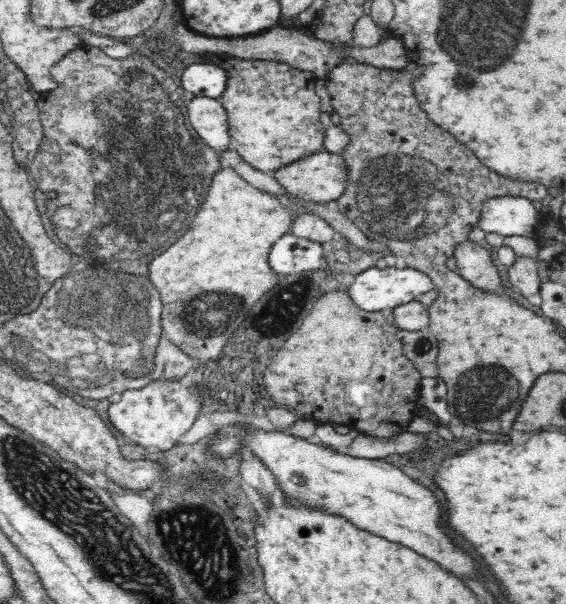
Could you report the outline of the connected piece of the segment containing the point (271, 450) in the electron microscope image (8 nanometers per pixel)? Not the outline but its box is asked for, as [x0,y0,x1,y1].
[208,424,479,575]

